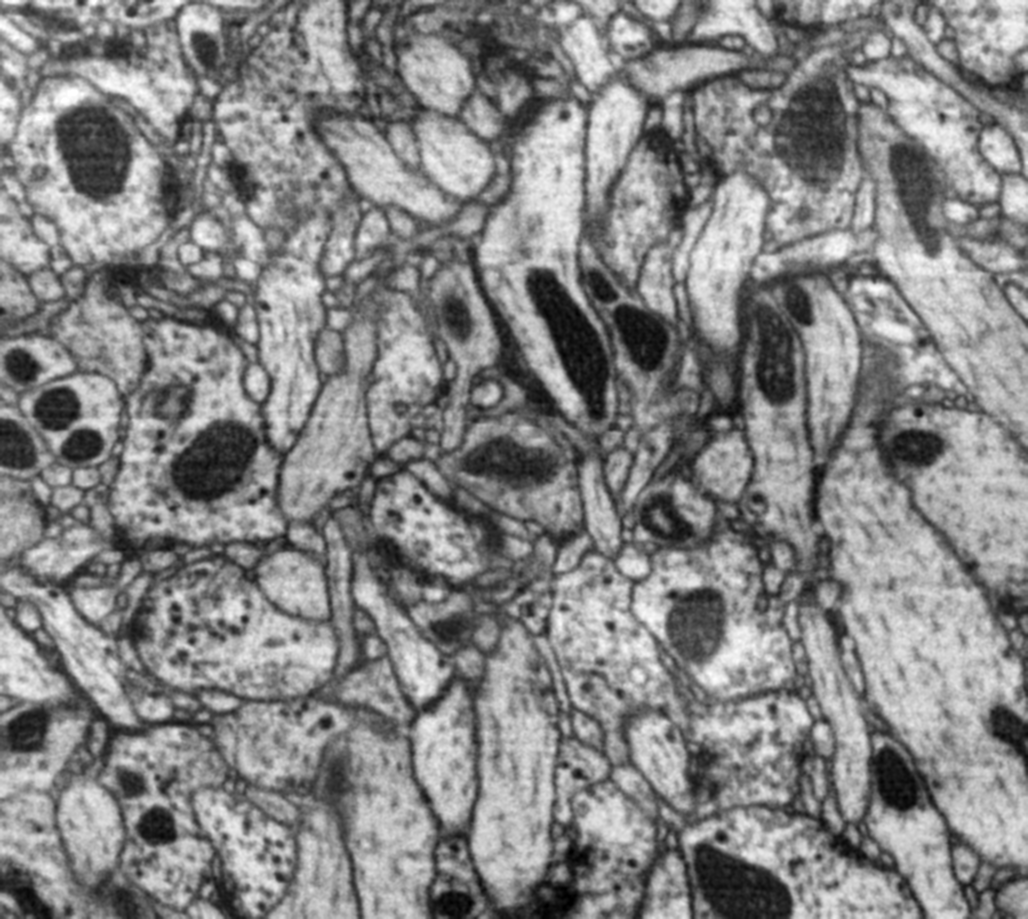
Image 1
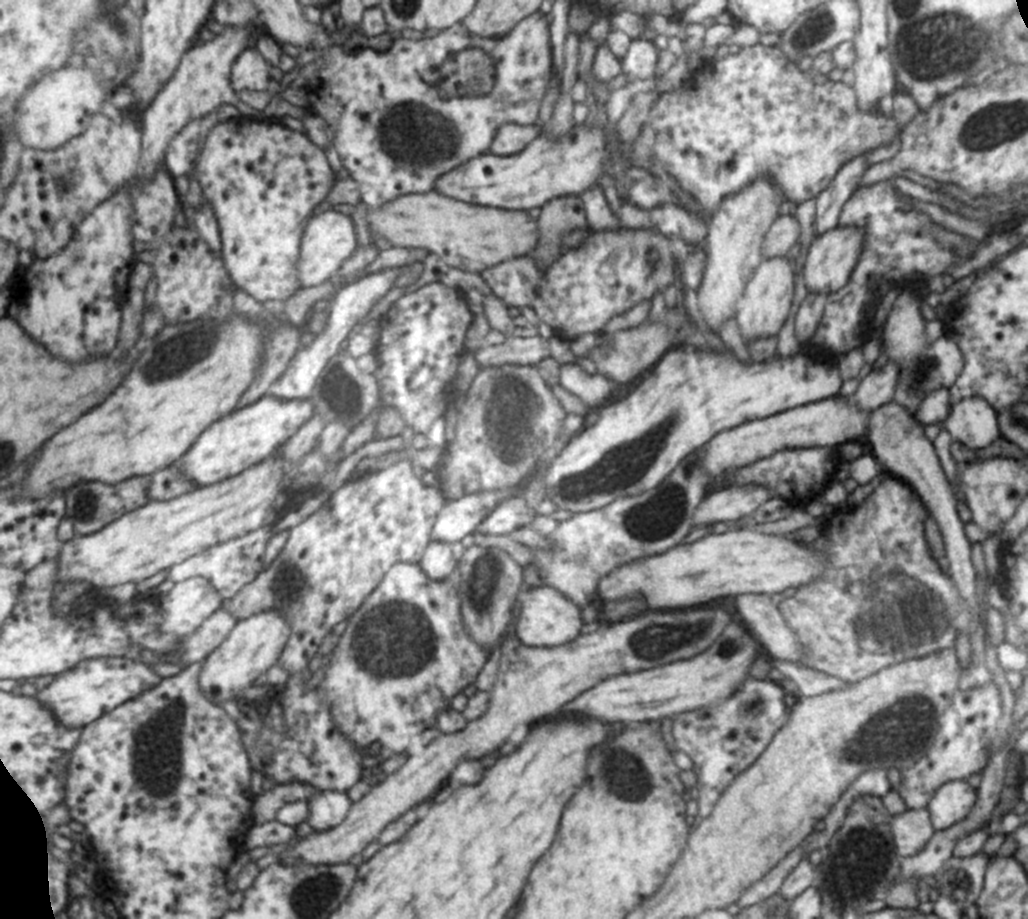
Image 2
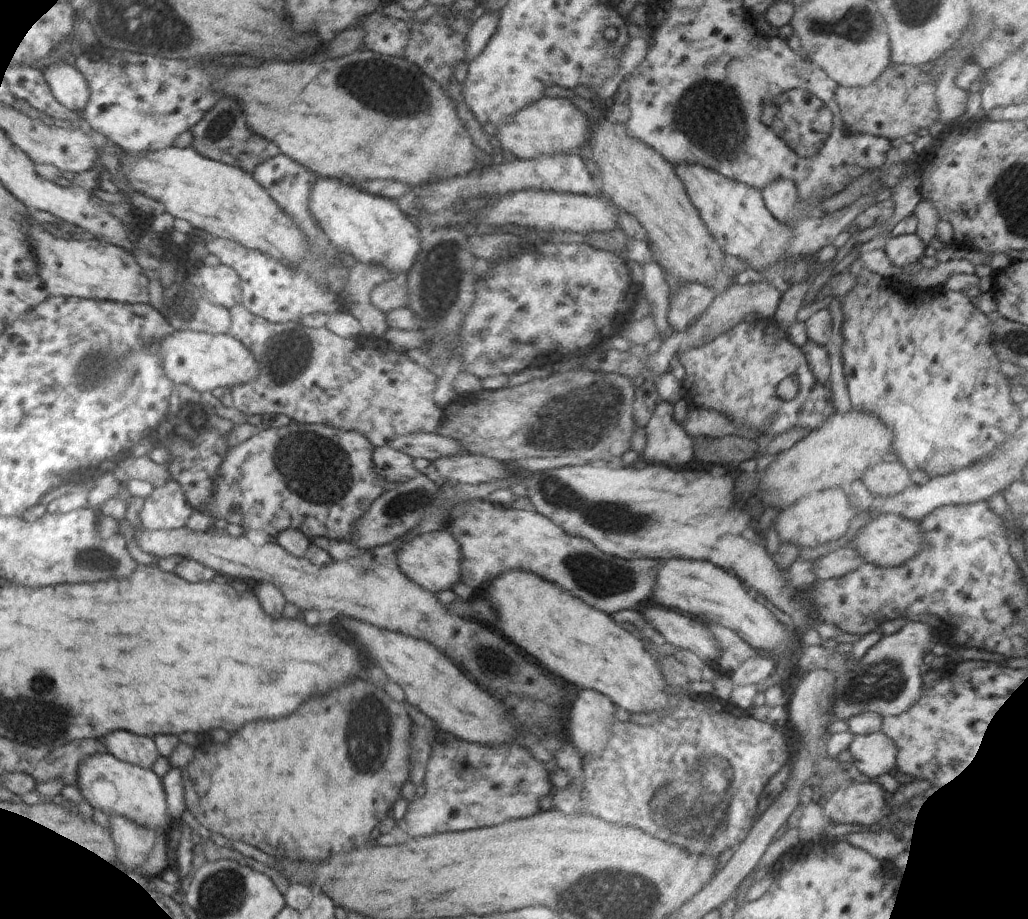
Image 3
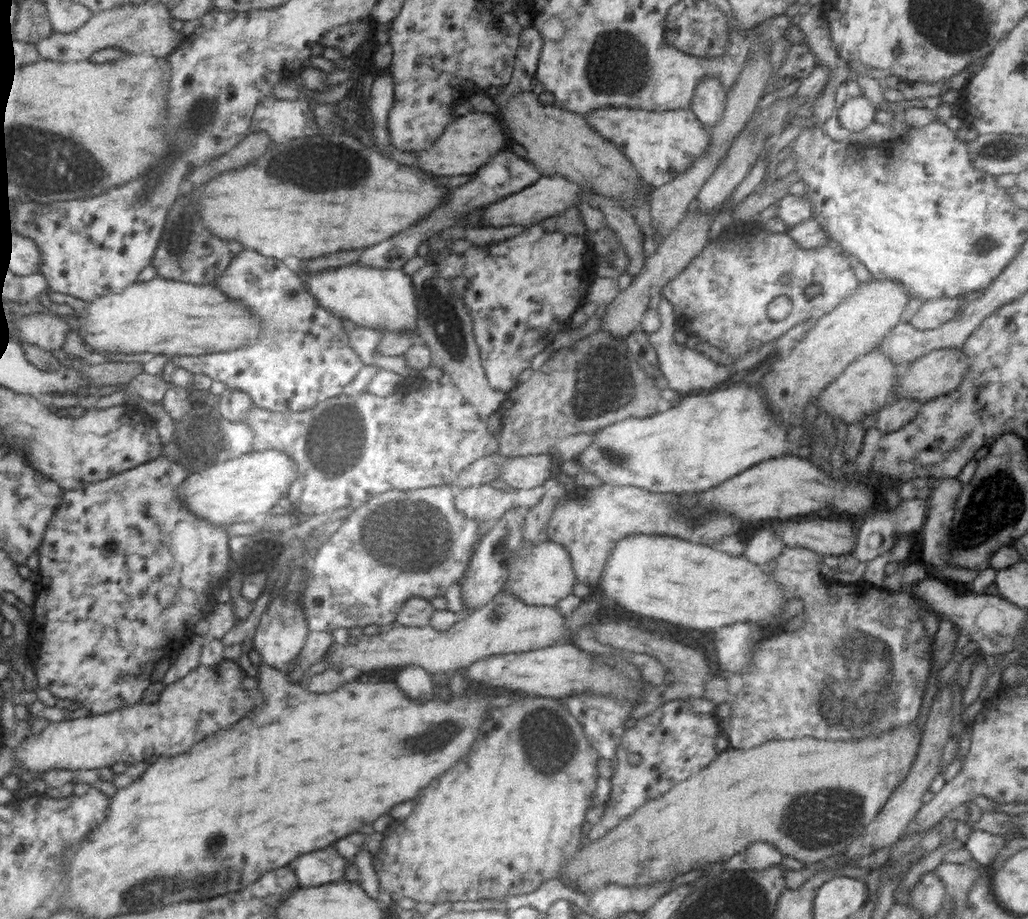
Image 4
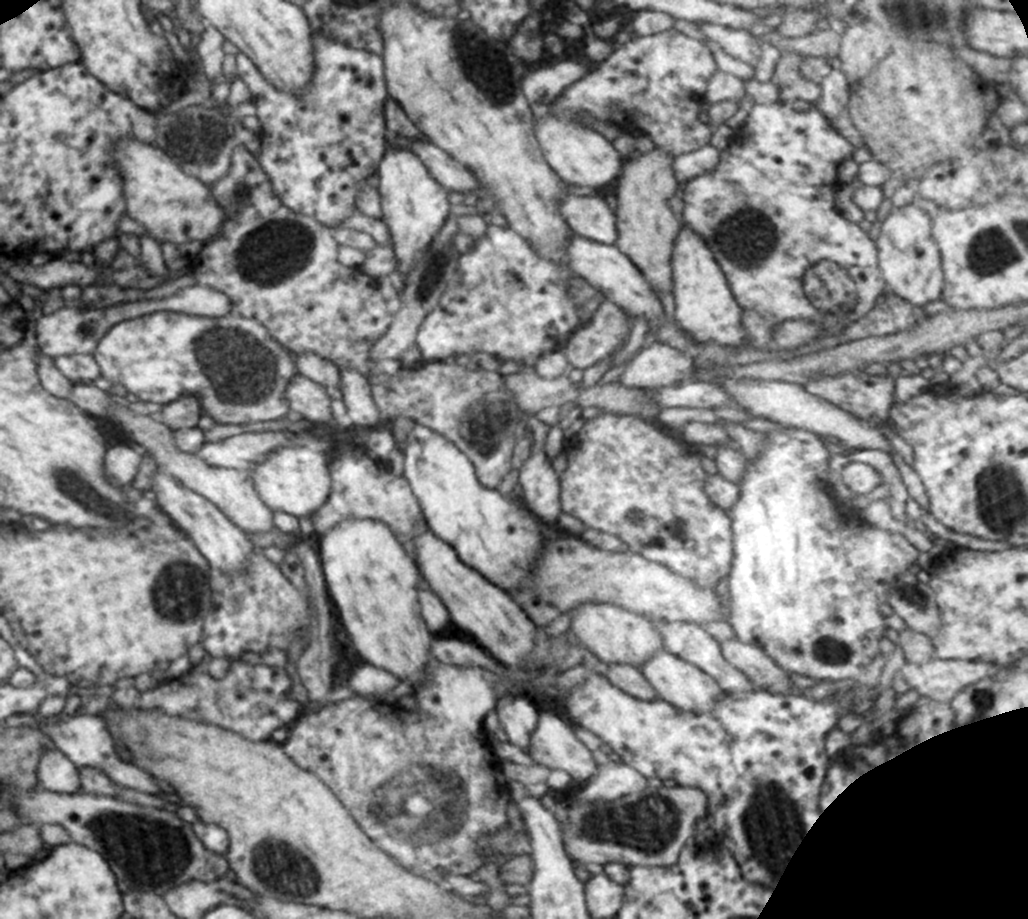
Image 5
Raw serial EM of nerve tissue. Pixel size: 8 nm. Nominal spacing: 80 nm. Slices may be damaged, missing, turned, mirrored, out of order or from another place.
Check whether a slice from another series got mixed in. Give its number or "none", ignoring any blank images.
none

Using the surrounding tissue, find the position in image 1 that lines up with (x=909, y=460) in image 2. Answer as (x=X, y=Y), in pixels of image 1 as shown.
(x=678, y=75)

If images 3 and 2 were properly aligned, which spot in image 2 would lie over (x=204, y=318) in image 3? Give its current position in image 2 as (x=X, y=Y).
(x=199, y=640)

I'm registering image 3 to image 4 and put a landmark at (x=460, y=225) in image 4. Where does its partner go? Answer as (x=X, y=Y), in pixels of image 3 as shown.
(x=499, y=206)

